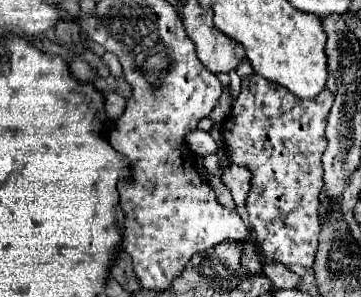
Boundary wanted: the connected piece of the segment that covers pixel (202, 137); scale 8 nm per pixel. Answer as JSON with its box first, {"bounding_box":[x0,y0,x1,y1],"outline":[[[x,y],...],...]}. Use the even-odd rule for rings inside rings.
{"bounding_box":[185,129,219,157],"outline":[[[195,129],[195,131],[191,131],[185,139],[187,139],[189,149],[191,149],[195,155],[199,155],[199,157],[205,157],[205,155],[209,155],[209,153],[217,153],[217,149],[219,149],[217,141],[211,137],[209,131]]]}

